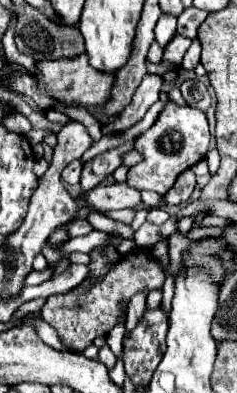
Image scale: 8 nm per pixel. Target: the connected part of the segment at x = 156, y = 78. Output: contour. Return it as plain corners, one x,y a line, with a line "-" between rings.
147,73
141,81
141,85
137,87
131,103
121,111
121,117
103,127
103,133
109,135
109,133
117,133
117,131
125,131
129,129
133,123
137,123
145,111
155,103
159,101
159,93
161,93
161,87
163,87
163,75
157,75
157,73

